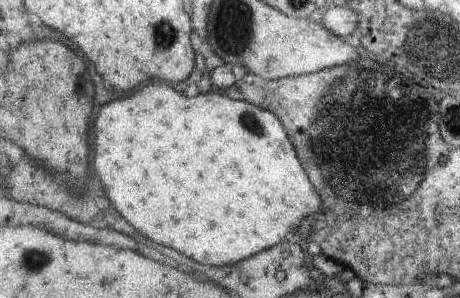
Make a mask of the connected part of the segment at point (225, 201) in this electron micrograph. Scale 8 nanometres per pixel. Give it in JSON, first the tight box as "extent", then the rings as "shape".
{"extent":[94,83,322,265],"shape":[[[152,83],[152,85],[146,85],[140,91],[136,91],[136,95],[110,101],[108,105],[104,105],[98,111],[98,115],[94,119],[94,169],[98,173],[98,179],[102,181],[104,193],[108,195],[108,199],[112,199],[114,209],[136,231],[140,231],[142,235],[146,235],[148,239],[152,239],[156,243],[182,251],[184,255],[188,255],[204,265],[238,263],[242,259],[250,259],[250,257],[262,253],[264,249],[272,249],[272,245],[274,247],[282,245],[282,243],[288,242],[288,237],[292,239],[292,235],[288,235],[288,233],[292,233],[294,229],[300,229],[306,215],[322,209],[322,199],[318,197],[316,189],[312,187],[300,159],[296,157],[296,149],[294,149],[290,137],[286,135],[282,121],[271,111],[242,99],[232,100],[224,93],[206,92],[206,95],[188,99],[186,95],[178,93],[176,89],[172,89],[166,83]]]}

